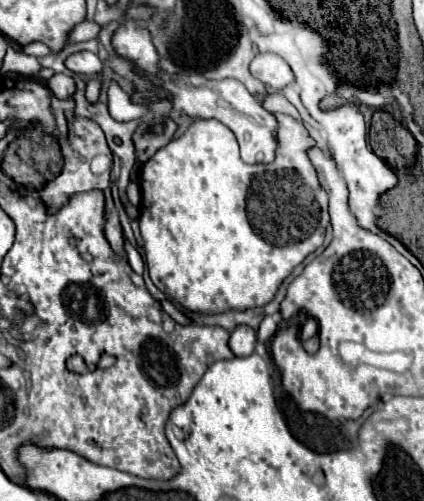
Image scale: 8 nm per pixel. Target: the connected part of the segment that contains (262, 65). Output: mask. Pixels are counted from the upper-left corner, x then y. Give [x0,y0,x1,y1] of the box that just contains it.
[252,53,294,91]

